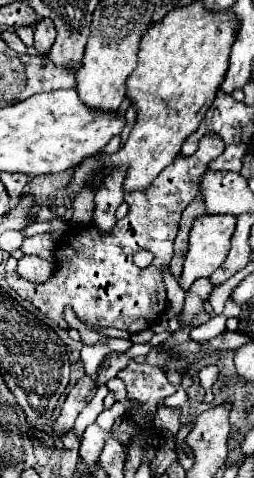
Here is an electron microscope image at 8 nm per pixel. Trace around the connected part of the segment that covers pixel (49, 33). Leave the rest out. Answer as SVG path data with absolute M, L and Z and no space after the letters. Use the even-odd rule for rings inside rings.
M41 18L37 24L35 24L35 48L39 52L49 52L49 48L53 46L55 42L55 24L53 20L49 18Z

